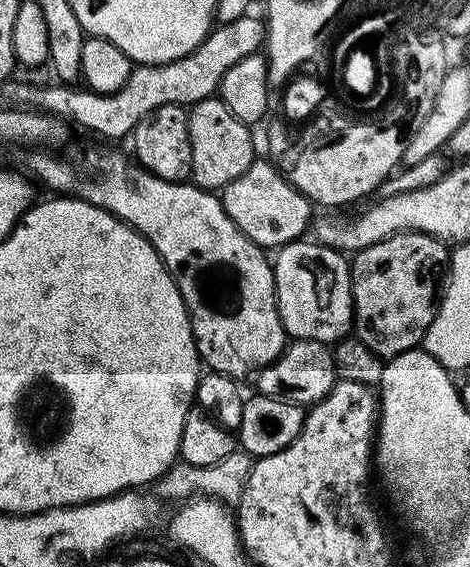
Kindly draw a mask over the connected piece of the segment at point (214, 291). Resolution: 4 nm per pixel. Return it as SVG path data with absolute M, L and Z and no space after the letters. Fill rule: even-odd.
M30 149L26 156L22 159L20 164L21 170L25 172L31 180L43 183L47 187L47 192L61 193L63 196L78 196L85 201L97 207L103 207L106 211L110 211L123 223L133 227L134 230L139 231L148 242L153 245L154 251L162 258L162 264L166 267L166 271L174 279L176 289L180 293L180 297L186 306L186 312L190 318L190 328L194 334L194 344L198 350L199 360L209 370L219 371L225 375L231 375L237 381L244 380L245 375L253 376L255 373L262 370L270 363L275 363L280 357L280 353L288 342L288 336L284 325L280 321L280 313L278 312L278 302L276 301L276 293L274 292L274 269L271 260L268 258L267 252L261 247L252 242L246 234L240 230L232 221L232 217L228 217L228 213L224 209L221 198L213 191L207 191L204 187L199 187L190 181L183 181L181 183L169 183L160 177L156 177L151 171L147 171L145 167L139 165L129 154L126 155L122 151L90 151L83 159L61 159L60 156L54 155L53 150L50 149Z

